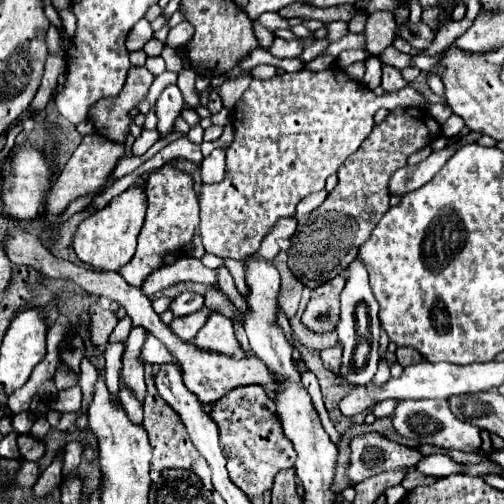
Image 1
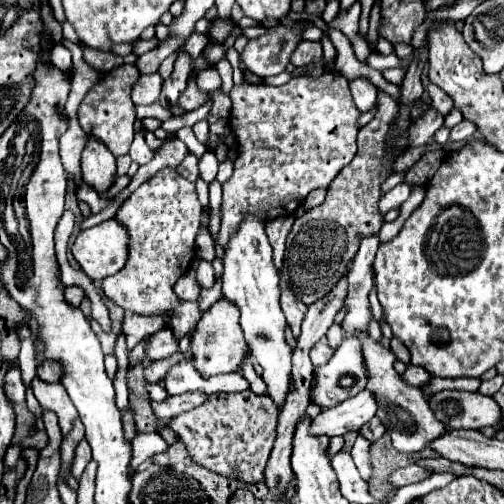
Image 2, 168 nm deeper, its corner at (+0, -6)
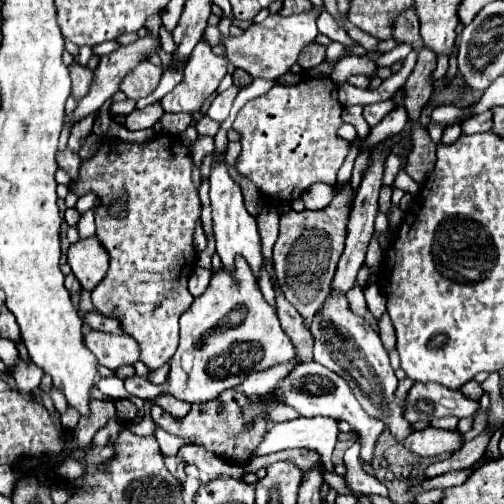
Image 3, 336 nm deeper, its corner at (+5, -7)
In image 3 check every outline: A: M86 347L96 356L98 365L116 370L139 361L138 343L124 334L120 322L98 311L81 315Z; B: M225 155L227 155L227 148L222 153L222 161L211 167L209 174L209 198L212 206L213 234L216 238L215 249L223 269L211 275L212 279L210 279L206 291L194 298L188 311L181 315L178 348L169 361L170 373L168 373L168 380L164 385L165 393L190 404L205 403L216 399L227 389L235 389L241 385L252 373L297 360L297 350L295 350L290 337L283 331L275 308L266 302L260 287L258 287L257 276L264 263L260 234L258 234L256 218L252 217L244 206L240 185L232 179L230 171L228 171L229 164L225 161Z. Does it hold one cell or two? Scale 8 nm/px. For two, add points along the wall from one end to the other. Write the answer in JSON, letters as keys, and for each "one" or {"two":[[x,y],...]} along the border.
{"A":{"two":[[84,327],[91,327],[101,332],[123,334]]},"B":{"two":[[223,268],[232,273],[234,260],[240,256],[256,277]]}}

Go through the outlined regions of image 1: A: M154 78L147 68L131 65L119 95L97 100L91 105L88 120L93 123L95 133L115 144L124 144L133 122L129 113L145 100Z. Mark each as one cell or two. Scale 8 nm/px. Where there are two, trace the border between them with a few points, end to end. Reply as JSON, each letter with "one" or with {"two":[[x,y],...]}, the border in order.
{"A":"one"}

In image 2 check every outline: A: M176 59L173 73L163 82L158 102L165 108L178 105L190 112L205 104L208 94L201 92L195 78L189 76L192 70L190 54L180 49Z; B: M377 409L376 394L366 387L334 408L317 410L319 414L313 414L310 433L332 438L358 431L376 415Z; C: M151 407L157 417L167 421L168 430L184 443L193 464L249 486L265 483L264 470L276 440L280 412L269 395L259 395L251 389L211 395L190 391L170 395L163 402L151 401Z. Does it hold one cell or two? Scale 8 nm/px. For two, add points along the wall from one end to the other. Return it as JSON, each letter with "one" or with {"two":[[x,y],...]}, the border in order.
{"A":{"two":[[190,78],[185,89],[178,97],[178,104]]},"B":"one","C":{"two":[[207,395],[204,402],[193,409],[176,414],[168,421]]}}

